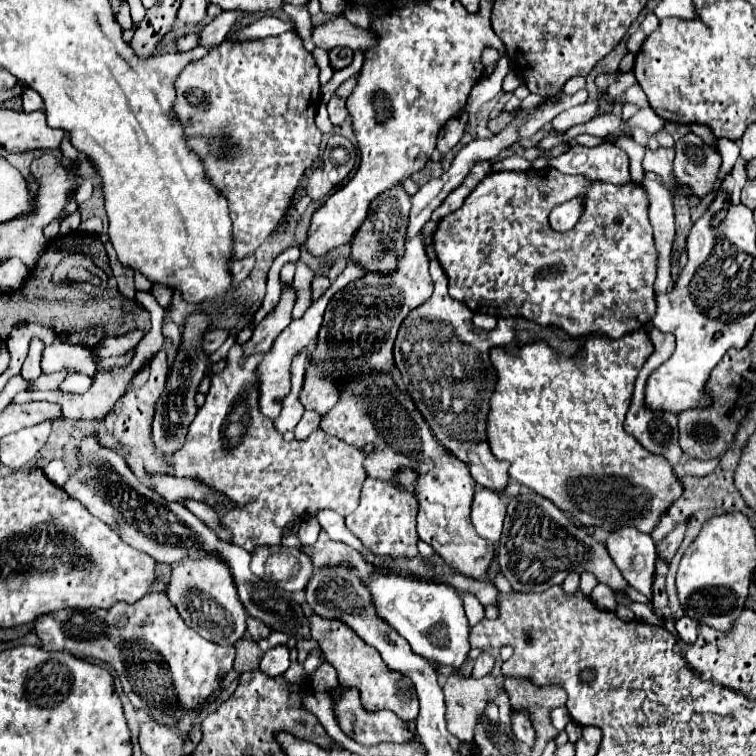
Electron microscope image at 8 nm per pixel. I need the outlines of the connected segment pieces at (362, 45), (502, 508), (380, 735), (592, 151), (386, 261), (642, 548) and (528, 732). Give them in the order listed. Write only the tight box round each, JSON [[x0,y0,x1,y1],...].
[[314,16,378,52],[472,488,506,542],[330,688,416,746],[550,142,630,184],[352,186,410,272],[604,526,656,598],[512,710,536,748]]

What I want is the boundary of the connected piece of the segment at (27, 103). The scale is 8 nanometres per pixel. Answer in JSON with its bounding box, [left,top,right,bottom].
[22,88,42,112]

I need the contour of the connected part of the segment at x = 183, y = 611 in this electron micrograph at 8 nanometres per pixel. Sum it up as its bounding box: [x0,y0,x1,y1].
[168,554,248,646]

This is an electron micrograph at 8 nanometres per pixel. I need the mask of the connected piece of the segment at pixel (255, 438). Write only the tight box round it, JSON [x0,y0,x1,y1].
[170,344,372,552]

